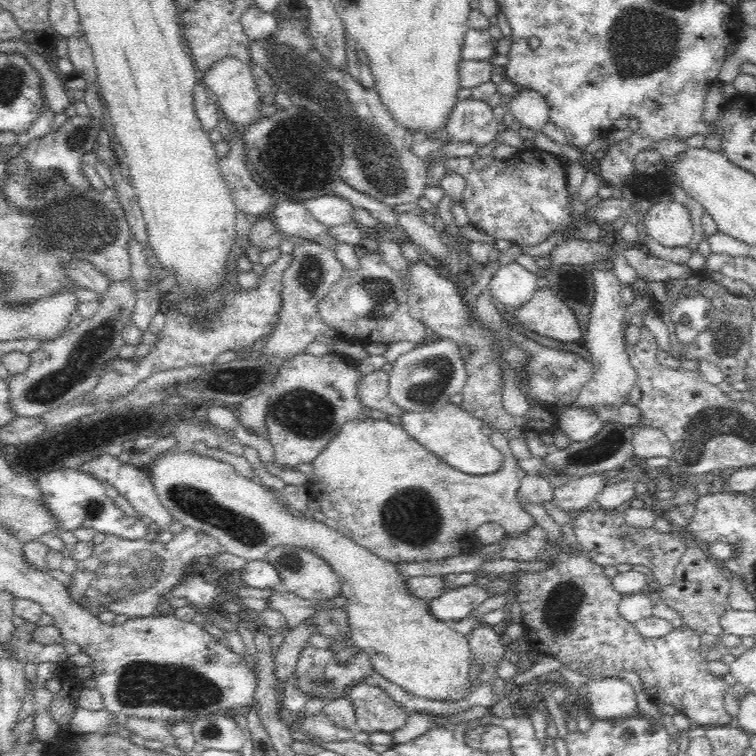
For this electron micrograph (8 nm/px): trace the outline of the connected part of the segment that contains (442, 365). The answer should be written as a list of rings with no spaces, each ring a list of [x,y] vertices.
[[[449,338],[427,340],[415,349],[403,353],[388,372],[388,392],[394,404],[406,412],[425,412],[442,409],[450,397],[461,392],[466,384],[467,370],[459,346]]]

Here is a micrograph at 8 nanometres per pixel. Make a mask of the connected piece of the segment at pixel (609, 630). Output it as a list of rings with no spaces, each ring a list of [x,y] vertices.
[[[551,538],[548,541],[548,548],[546,548],[546,552],[544,552],[542,556],[538,556],[538,558],[536,558],[536,561],[538,562],[550,562],[550,566],[548,566],[548,568],[542,571],[519,570],[514,573],[514,576],[512,576],[514,583],[511,584],[510,590],[515,594],[514,601],[518,602],[518,604],[520,604],[520,608],[522,608],[523,620],[521,624],[527,638],[527,646],[542,653],[543,655],[551,655],[558,658],[561,664],[569,670],[578,671],[580,674],[586,675],[591,679],[616,677],[618,676],[618,672],[622,670],[636,672],[636,674],[639,674],[640,676],[640,682],[642,682],[644,692],[646,695],[650,696],[653,703],[662,703],[673,706],[679,713],[686,716],[686,718],[688,718],[690,723],[694,724],[694,726],[700,725],[704,728],[709,728],[733,724],[734,718],[728,714],[724,707],[724,693],[730,686],[728,686],[722,678],[710,674],[710,671],[707,669],[708,660],[701,651],[699,634],[695,630],[689,629],[686,626],[681,626],[660,638],[644,638],[644,636],[635,629],[635,626],[632,623],[624,620],[624,618],[620,616],[619,602],[621,601],[622,595],[620,595],[620,593],[612,587],[611,578],[604,573],[603,567],[599,566],[596,562],[593,562],[579,546],[578,548],[578,550],[565,548],[565,546],[560,546],[560,542]]]

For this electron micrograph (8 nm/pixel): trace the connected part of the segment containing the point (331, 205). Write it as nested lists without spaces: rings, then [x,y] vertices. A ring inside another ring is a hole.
[[[336,195],[319,196],[318,198],[308,199],[304,203],[309,214],[324,227],[332,228],[340,226],[340,224],[355,222],[353,219],[354,207]]]

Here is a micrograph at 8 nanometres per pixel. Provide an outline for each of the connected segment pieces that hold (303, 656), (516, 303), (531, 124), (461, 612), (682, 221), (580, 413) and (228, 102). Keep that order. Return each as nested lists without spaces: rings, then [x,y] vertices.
[[[306,644],[300,651],[298,662],[295,666],[296,683],[294,686],[307,698],[322,697],[328,702],[344,697],[346,690],[354,684],[363,681],[369,681],[376,685],[376,680],[380,680],[378,673],[376,674],[375,667],[370,662],[370,657],[364,651],[357,651],[354,653],[349,663],[340,664],[336,659],[338,649],[335,647],[327,647],[325,649],[312,647]]]
[[[505,262],[490,279],[489,291],[501,308],[518,308],[536,292],[538,274],[528,272],[517,262]]]
[[[520,88],[510,100],[508,114],[512,114],[508,121],[516,121],[537,133],[549,121],[549,106],[540,93]]]
[[[466,585],[450,589],[429,603],[429,613],[442,622],[456,622],[468,617],[488,598],[487,588],[479,585]]]
[[[674,200],[652,204],[641,221],[641,230],[666,248],[687,246],[692,240],[691,214]]]
[[[588,407],[563,408],[559,414],[560,431],[570,438],[571,443],[585,442],[595,438],[602,430],[602,421]]]
[[[230,55],[219,61],[210,70],[199,73],[199,81],[214,95],[222,117],[240,128],[263,119],[264,116],[258,111],[258,104],[262,103],[262,96],[254,81],[252,66],[241,62],[238,58],[230,57]]]

